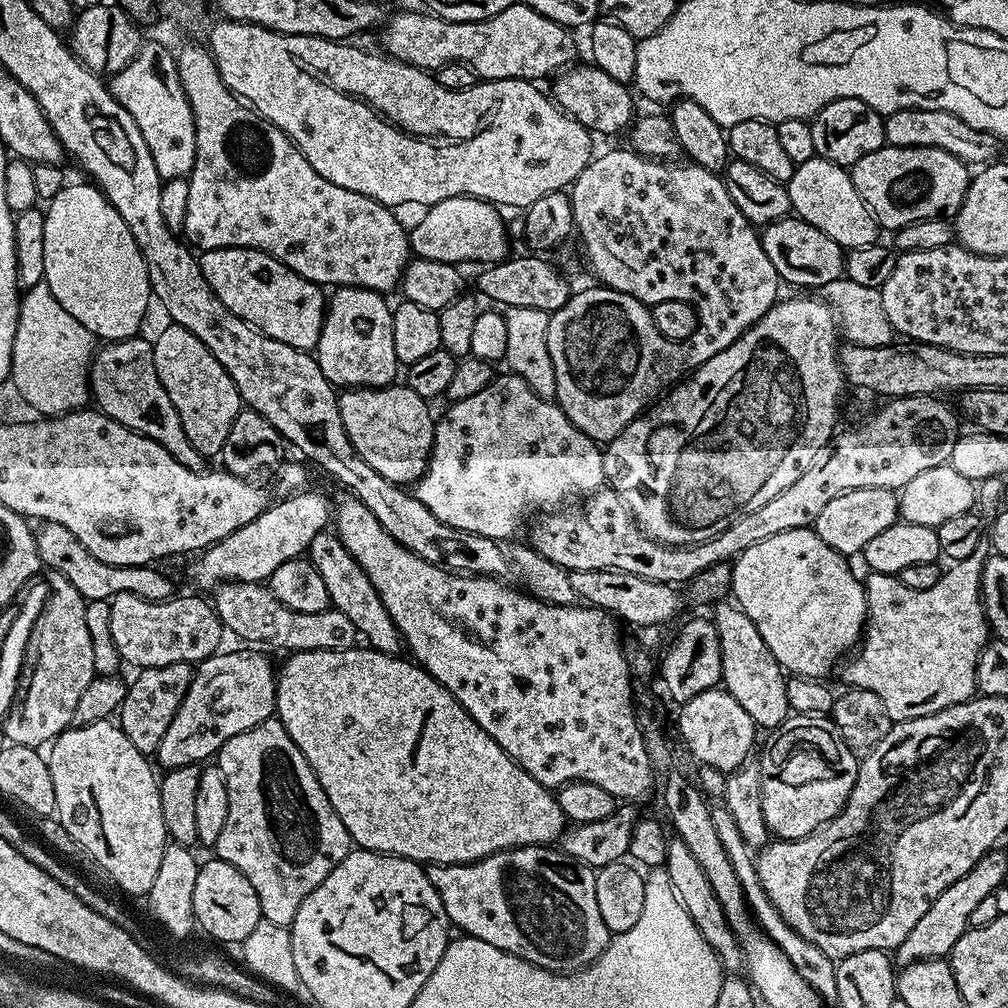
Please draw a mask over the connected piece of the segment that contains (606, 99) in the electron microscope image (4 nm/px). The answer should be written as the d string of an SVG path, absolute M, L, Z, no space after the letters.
M569 66L563 69L551 81L553 84L550 96L556 107L565 112L567 116L573 116L582 127L587 128L593 134L601 132L604 136L612 136L615 132L622 131L621 133L623 133L634 120L634 115L632 116L633 93L630 91L629 85L614 82L614 78L610 78L610 74L606 74L601 68L576 67Z

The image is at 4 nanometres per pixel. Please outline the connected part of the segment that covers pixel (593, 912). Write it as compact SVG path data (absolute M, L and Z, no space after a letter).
M531 844L521 848L507 848L469 864L434 864L427 869L427 873L434 890L438 890L438 894L442 898L442 906L446 910L449 921L455 927L457 924L461 933L478 938L482 942L490 942L490 946L498 946L498 950L514 954L539 968L565 974L579 972L580 969L593 964L603 954L604 948L608 945L610 933L606 922L602 922L602 913L598 910L598 894L596 893L597 869L590 867L589 864L582 862L578 858L567 856L559 847Z

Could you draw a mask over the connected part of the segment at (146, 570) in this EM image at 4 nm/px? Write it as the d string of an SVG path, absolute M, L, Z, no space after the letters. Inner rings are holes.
M44 522L35 529L36 549L41 565L48 572L57 572L84 595L85 601L107 600L118 594L138 594L138 598L146 598L150 602L171 600L174 595L172 580L164 572L159 572L159 567L139 564L138 566L114 566L106 562L98 562L66 526L58 526L58 522Z

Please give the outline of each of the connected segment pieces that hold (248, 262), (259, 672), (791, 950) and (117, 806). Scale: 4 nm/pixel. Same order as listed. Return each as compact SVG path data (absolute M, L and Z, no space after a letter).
M215 248L209 252L201 251L198 259L202 274L206 274L206 282L210 282L210 290L214 290L214 294L218 294L224 305L238 314L238 318L254 325L278 342L286 342L305 350L315 349L326 311L326 292L321 285L302 278L282 261L274 259L269 252L259 252L257 248Z
M221 650L195 665L190 690L186 690L186 698L182 698L182 706L178 706L178 714L174 714L174 722L170 722L154 754L155 763L160 763L161 769L207 761L204 759L215 757L234 734L273 719L277 677L274 664L272 668L271 662L260 653L263 651L248 651L252 652Z
M714 802L709 805L711 810L711 818L713 819L714 830L718 833L718 838L721 839L722 846L726 849L727 857L730 858L734 874L738 877L739 885L742 886L744 899L746 900L749 911L753 914L753 919L765 932L765 935L770 937L772 941L782 950L784 954L793 963L794 968L798 970L798 974L810 983L816 993L824 1001L825 1005L834 1006L838 1004L837 1000L837 976L836 964L822 950L814 946L813 943L807 942L800 934L798 934L784 918L780 915L777 907L770 902L766 890L763 889L761 882L758 879L755 857L752 849L741 836L741 831L738 830L737 823L734 822L734 816L730 814L730 810L722 802Z
M106 719L67 728L52 741L47 749L46 759L50 782L54 782L55 819L60 819L69 838L74 843L81 844L104 867L105 874L122 891L140 898L147 897L150 886L154 886L154 878L158 875L158 866L162 866L164 849L170 843L166 822L162 822L160 781L157 773L152 773L153 765L149 757L140 752L138 746L130 742L130 738L126 738L119 723Z

